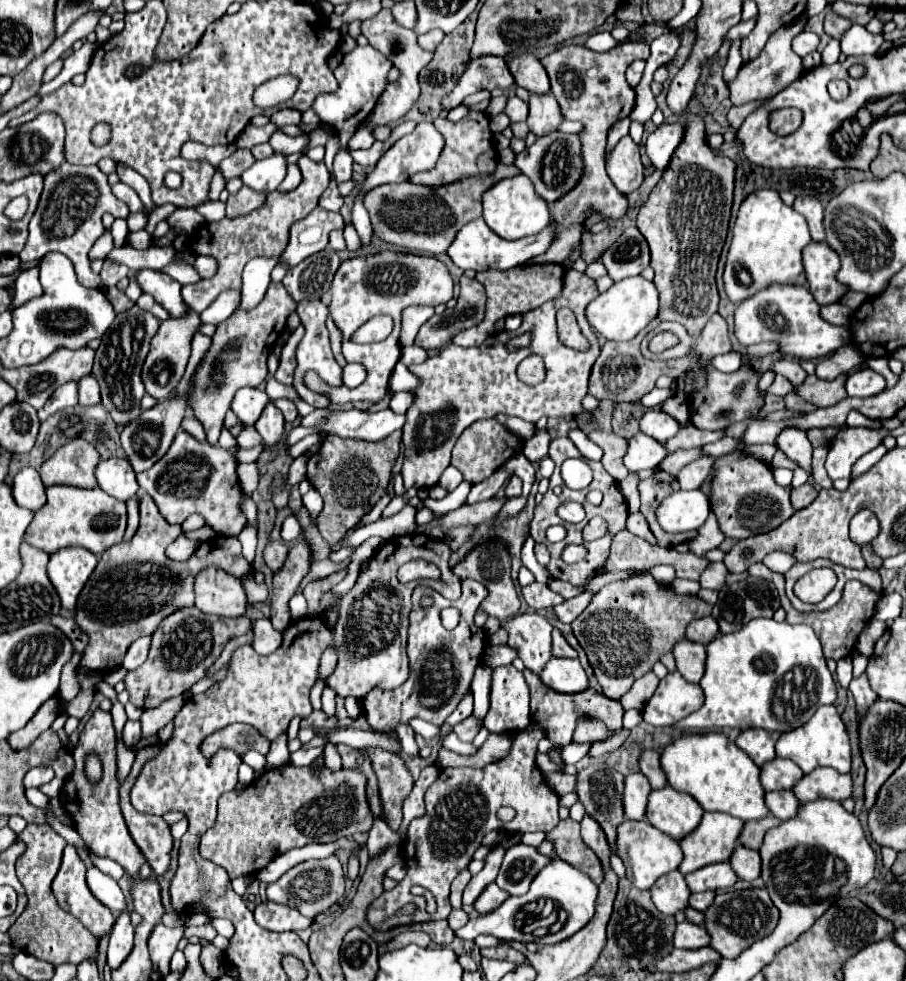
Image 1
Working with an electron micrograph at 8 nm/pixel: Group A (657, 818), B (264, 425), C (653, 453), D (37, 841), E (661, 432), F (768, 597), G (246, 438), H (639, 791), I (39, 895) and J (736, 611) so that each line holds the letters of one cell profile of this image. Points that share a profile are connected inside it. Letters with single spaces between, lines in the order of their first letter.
A
B
C
D I
E
F J
G
H

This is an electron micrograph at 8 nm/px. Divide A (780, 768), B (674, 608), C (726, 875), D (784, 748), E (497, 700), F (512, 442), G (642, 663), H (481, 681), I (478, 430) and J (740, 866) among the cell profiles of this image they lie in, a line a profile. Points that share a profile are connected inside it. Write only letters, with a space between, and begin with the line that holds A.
A
B G
C
D
E
F I
H
J

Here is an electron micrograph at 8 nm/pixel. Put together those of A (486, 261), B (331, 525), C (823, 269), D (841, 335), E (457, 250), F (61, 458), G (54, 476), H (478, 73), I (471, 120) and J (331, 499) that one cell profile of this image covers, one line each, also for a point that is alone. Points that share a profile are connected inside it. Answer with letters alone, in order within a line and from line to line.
A E
B J
C
D
F G
H
I

